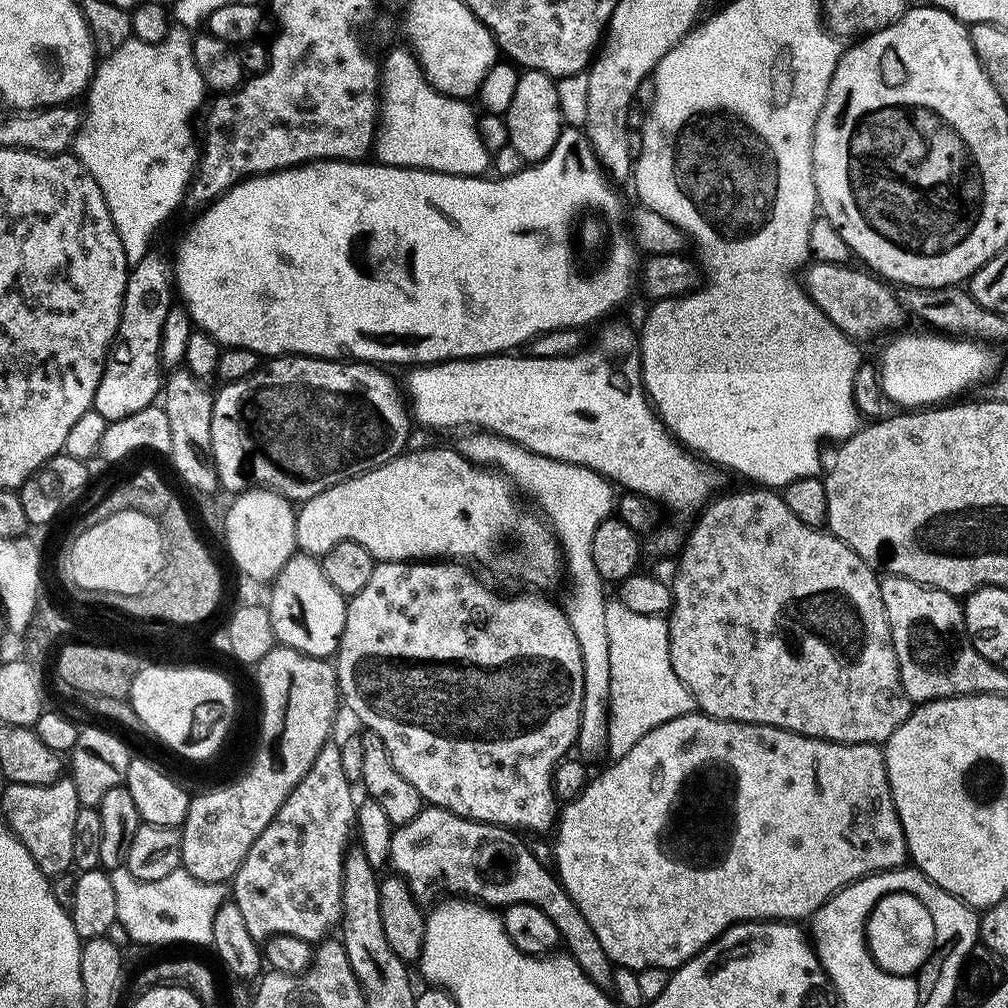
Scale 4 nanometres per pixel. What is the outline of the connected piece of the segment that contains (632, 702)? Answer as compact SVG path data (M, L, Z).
M618 598L609 599L605 608L610 650L609 757L620 760L650 730L688 715L693 711L694 701L690 690L674 674L674 666L670 666L667 619L634 614Z

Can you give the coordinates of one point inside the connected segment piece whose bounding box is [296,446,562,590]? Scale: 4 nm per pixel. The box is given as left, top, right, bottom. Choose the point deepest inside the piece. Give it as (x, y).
(434, 503)

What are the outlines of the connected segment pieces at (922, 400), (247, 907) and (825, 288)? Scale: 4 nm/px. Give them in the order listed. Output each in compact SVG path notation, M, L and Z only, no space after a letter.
M932 330L904 332L893 335L878 359L880 381L893 405L904 410L939 406L963 397L967 388L988 380L1001 371L1000 356L993 345L975 338L957 338Z
M329 742L318 750L318 758L314 758L314 766L306 770L302 782L294 786L294 790L282 802L278 814L258 834L254 846L246 854L242 866L236 871L231 881L231 899L236 901L238 910L242 910L242 918L246 922L246 930L250 930L250 938L265 942L272 936L290 935L309 942L319 942L329 935L328 932L337 927L342 914L342 870L344 854L350 847L354 836L356 822L357 797L352 797L353 781L346 778L346 770L342 770L342 754L340 744Z
M821 260L809 263L803 269L804 292L816 303L818 310L822 310L822 314L826 314L826 318L830 318L830 322L838 326L838 330L842 330L857 342L899 329L899 324L906 318L906 311L897 302L895 291L871 271L862 272L852 267L848 264L831 264Z

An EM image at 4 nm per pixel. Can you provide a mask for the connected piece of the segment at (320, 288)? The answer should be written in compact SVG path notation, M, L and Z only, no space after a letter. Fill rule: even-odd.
M568 126L568 127L565 127L565 128L564 128L564 129L563 129L563 131L561 131L561 134L560 134L560 136L559 136L559 138L558 138L558 139L556 139L556 144L555 144L555 146L554 146L554 147L553 147L553 148L552 148L552 149L551 149L551 150L550 150L550 154L549 154L549 155L548 155L548 157L546 157L546 159L545 159L545 160L538 160L538 161L535 161L535 163L533 163L533 164L532 164L532 165L531 165L531 166L524 166L524 169L522 169L522 170L521 170L521 172L516 172L516 173L514 173L514 174L513 174L513 176L504 176L504 177L502 177L502 178L501 178L501 180L484 180L484 179L488 179L488 178L485 178L485 177L484 177L484 176L483 176L483 175L478 175L478 176L451 176L451 175L450 175L450 174L446 174L446 173L445 173L445 172L430 172L430 171L428 171L428 169L426 169L426 168L396 168L396 167L394 167L394 165L393 165L393 164L382 164L382 163L379 163L379 162L371 162L371 163L372 163L372 164L368 164L368 163L369 163L369 162L357 162L357 161L354 161L354 160L313 160L313 161L312 161L312 163L311 163L311 164L299 164L299 165L298 165L298 166L297 166L297 168L283 168L283 169L282 169L282 170L278 170L278 171L277 171L277 172L268 172L268 173L267 173L267 174L265 174L265 175L264 175L264 176L250 176L250 177L248 177L248 179L247 179L247 180L241 180L241 181L240 181L240 183L238 183L238 184L235 184L235 186L233 186L233 187L232 187L232 188L231 188L231 190L229 190L229 191L228 191L228 192L223 192L223 194L222 194L222 195L220 195L220 196L219 196L219 198L217 198L217 200L214 200L214 201L212 201L212 203L211 203L211 204L209 204L209 205L207 205L207 207L205 207L205 208L204 208L204 209L203 209L203 211L201 211L201 212L200 212L200 213L199 213L199 215L197 215L197 216L200 216L200 215L201 215L201 216L200 216L200 217L198 217L198 218L197 218L197 220L196 220L196 221L194 221L194 222L193 222L193 224L192 224L192 229L190 229L190 230L189 230L189 232L188 232L188 233L186 233L186 234L185 234L185 236L184 236L184 237L182 237L182 238L181 238L181 240L180 240L180 245L178 245L178 246L177 246L177 248L176 248L176 260L175 260L175 256L174 256L174 288L175 288L175 291L176 291L176 292L177 292L177 293L178 293L178 300L179 300L179 303L180 303L180 304L181 304L181 305L182 305L182 307L183 307L183 308L184 308L184 309L186 309L186 310L187 310L187 311L188 311L188 316L189 316L189 318L190 318L190 319L191 319L191 320L192 320L192 323L193 323L193 325L195 325L195 327L196 327L196 328L197 328L197 329L199 329L199 331L202 331L202 332L205 332L205 333L206 333L206 334L210 334L210 338L214 338L214 339L215 339L215 340L217 340L217 342L219 342L219 343L220 343L220 345L222 345L222 346L223 346L223 347L224 347L224 348L245 348L245 349L246 349L246 350L254 350L254 351L255 351L255 352L257 352L257 354L259 354L259 355L260 355L260 357L262 357L262 358L275 358L275 357L277 357L277 356L290 356L290 355L293 355L293 356L319 356L319 357L320 357L320 359L321 359L321 360L342 360L342 359L345 359L345 358L347 358L347 359L349 359L349 360L351 360L351 361L353 361L353 362L367 362L367 363L369 363L369 364L374 364L374 365L377 365L377 366L389 366L389 365L388 365L388 364L408 364L408 365L407 365L407 366L423 366L423 365L426 365L426 364L439 364L439 363L440 363L440 361L441 361L441 360L466 360L466 359L469 359L469 358L475 358L475 357L478 357L478 356L494 356L494 355L497 355L497 354L508 354L508 353L511 353L511 352L512 352L512 351L513 351L513 350L516 350L516 349L519 349L519 348L516 348L516 347L518 347L518 346L519 346L519 344L520 344L520 347L521 347L521 346L524 346L524 345L527 345L527 343L528 343L528 341L530 341L530 340L533 340L533 339L534 339L534 337L535 337L535 336L541 336L541 335L542 335L542 334L543 334L543 333L544 333L544 332L549 332L549 331L550 331L550 330L562 330L562 329L563 329L563 328L578 328L578 329L583 329L583 328L584 328L584 327L585 327L585 325L584 325L584 324L592 324L592 323L594 323L594 322L595 322L595 320L600 320L600 319L601 319L601 320L600 320L600 321L603 321L603 320L604 320L604 319L605 319L605 318L608 318L608 317L604 317L604 318L603 318L603 316L608 316L608 315L610 315L610 314L611 314L611 312L612 312L612 311L614 311L614 310L615 310L615 308L620 308L620 307L622 307L622 306L623 306L623 304L624 304L624 303L626 303L626 302L627 302L627 300L628 300L628 299L630 299L630 298L631 298L631 296L632 296L632 288L633 288L633 292L634 292L634 285L635 285L635 284L636 284L636 283L637 283L637 280L638 280L638 260L637 260L637 264L636 264L636 256L637 256L637 257L638 257L638 249L637 249L637 247L636 247L636 245L635 245L635 243L634 243L634 241L633 241L633 239L632 239L632 237L631 237L631 235L630 235L630 232L629 232L629 229L628 229L628 228L627 228L627 227L626 227L626 208L625 208L625 212L624 212L624 204L623 204L623 202L622 202L622 201L620 201L620 196L619 196L619 194L618 194L618 193L616 193L616 192L615 192L615 190L614 190L614 189L612 189L612 187L614 187L614 184L613 184L613 181L612 181L612 180L611 180L611 179L609 179L609 177L608 177L608 176L607 176L607 175L606 175L606 173L605 173L605 171L604 171L604 169L603 169L603 168L601 168L601 167L600 167L600 163L598 163L598 161L597 161L597 160L596 160L596 155L595 155L595 154L594 154L594 150L593 150L593 149L592 149L592 147L591 147L591 146L590 146L590 142L589 142L589 141L588 141L588 138L587 138L587 135L585 135L585 133L584 133L584 132L583 132L583 131L581 131L581 129L580 129L580 128L579 128L579 127L576 127L576 126Z

